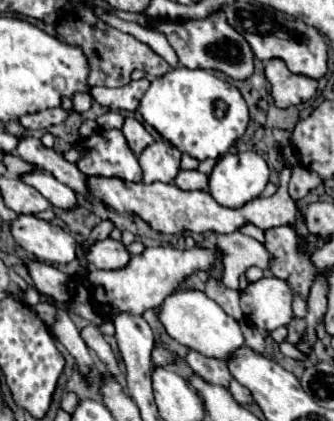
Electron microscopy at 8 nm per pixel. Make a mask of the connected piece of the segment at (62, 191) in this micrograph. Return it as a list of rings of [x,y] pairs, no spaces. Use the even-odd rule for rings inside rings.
[[[37,167],[37,169],[29,171],[29,173],[19,175],[19,179],[21,179],[25,185],[37,189],[53,207],[71,209],[71,207],[75,207],[75,203],[77,203],[75,191],[69,189],[67,185],[59,183],[49,171],[43,171],[43,169]]]

